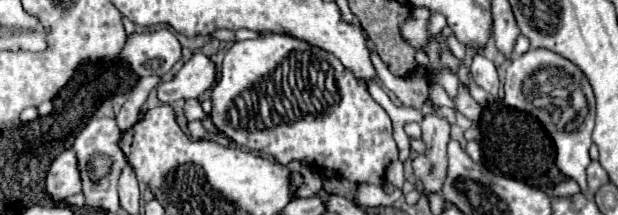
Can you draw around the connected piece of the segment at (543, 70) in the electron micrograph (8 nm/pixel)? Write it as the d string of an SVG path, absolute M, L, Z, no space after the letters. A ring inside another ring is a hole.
M540 48L540 50L528 50L526 54L522 54L522 56L516 56L516 58L512 58L512 60L510 60L510 66L508 66L508 70L506 70L506 82L504 82L504 90L506 90L506 96L504 96L504 104L506 104L506 106L512 106L512 108L518 108L518 110L524 110L524 112L530 112L530 114L534 114L536 118L540 118L540 120L544 122L544 128L548 130L548 134L552 136L552 140L554 140L554 146L556 146L556 166L558 166L558 168L560 168L560 170L562 170L562 172L564 172L566 176L574 178L574 180L576 180L576 182L580 184L580 190L582 190L582 193L586 194L587 193L586 168L588 168L588 164L590 164L590 156L588 156L588 148L590 148L590 144L592 144L592 128L594 128L594 106L596 106L596 104L594 104L594 94L592 94L592 86L590 86L588 78L586 78L586 76L584 76L584 74L582 74L582 72L580 72L580 70L578 70L578 68L576 68L576 66L574 66L574 64L572 64L570 60L562 58L562 56L560 56L560 54L556 54L556 52L550 52L550 50L544 50L544 48ZM578 90L582 90L582 108L576 108L576 106L574 106L574 96L570 96L570 94L574 94L574 92L578 92ZM580 110L584 112L584 122L582 122L582 120L578 120L578 116L580 116Z

